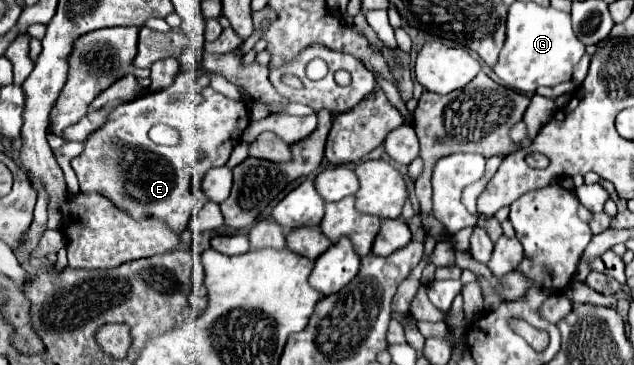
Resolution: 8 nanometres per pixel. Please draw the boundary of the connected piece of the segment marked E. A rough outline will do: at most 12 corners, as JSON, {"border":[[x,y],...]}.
{"border":[[208,75],[117,106],[81,192],[183,232],[247,108]]}

